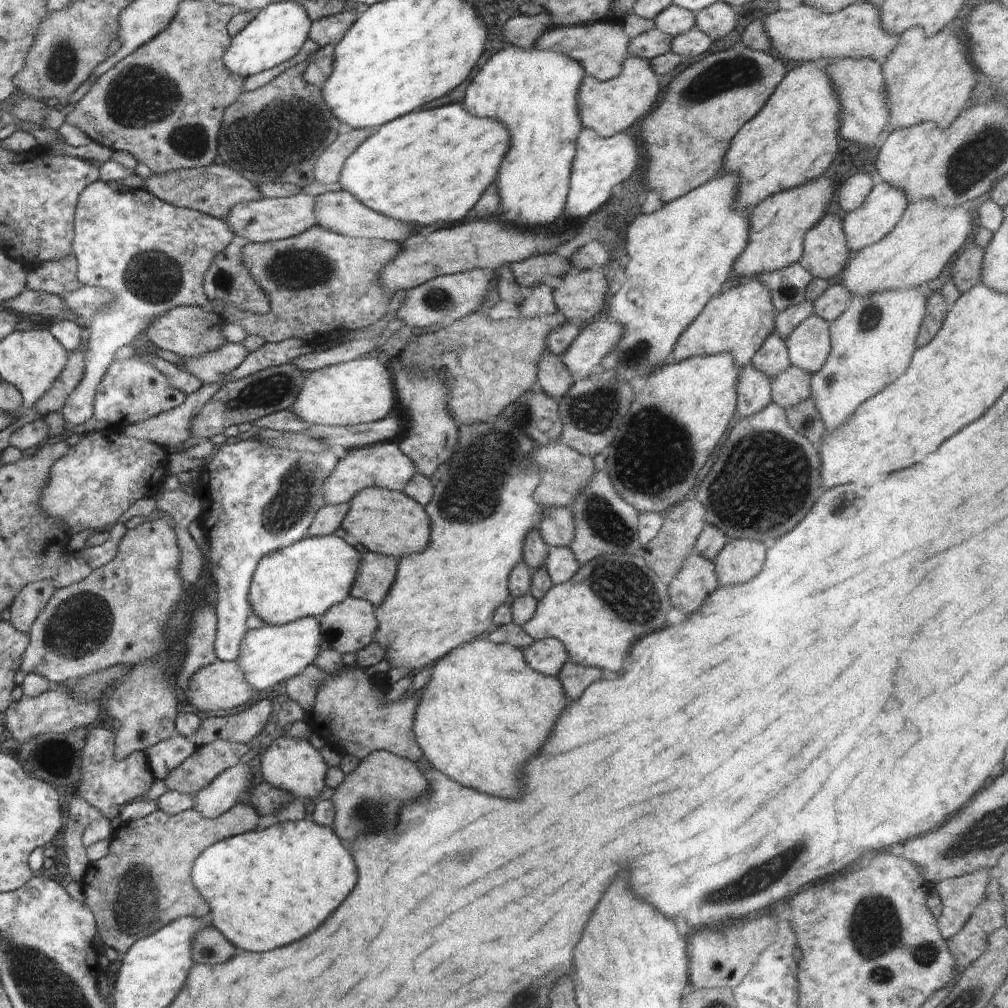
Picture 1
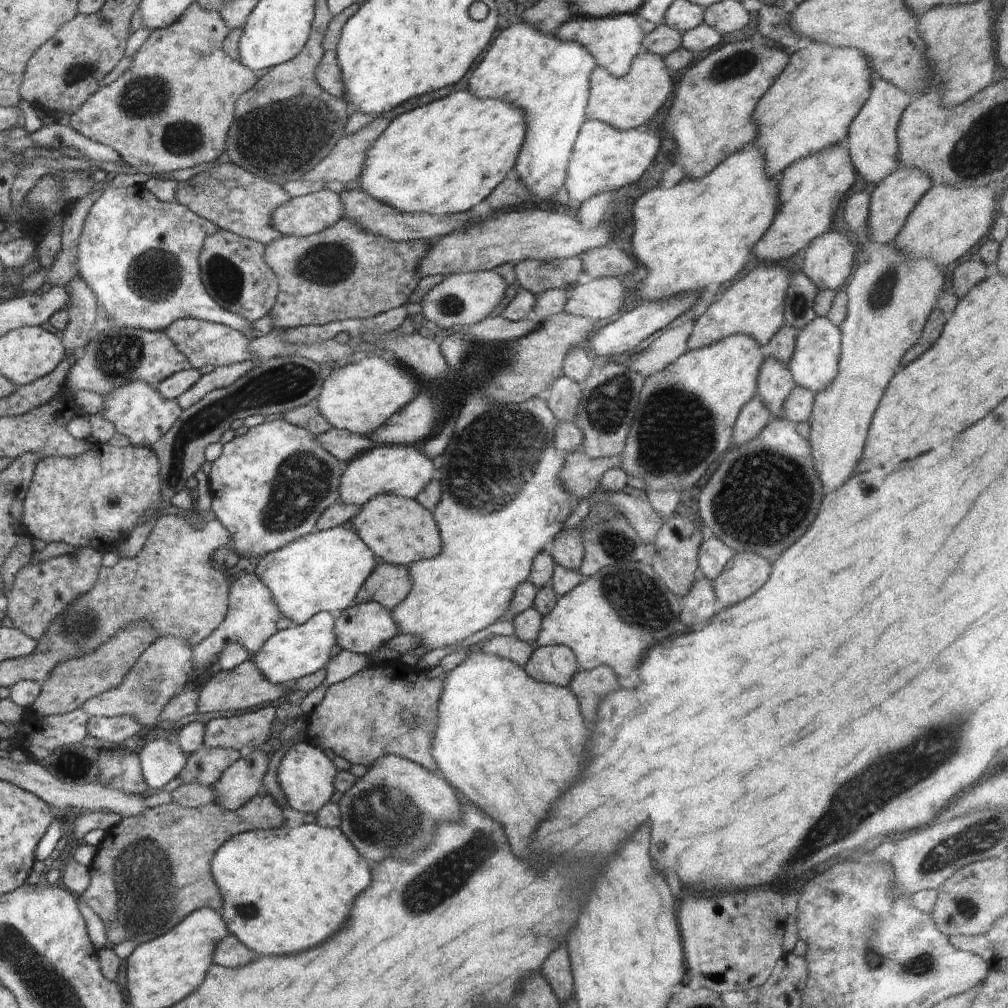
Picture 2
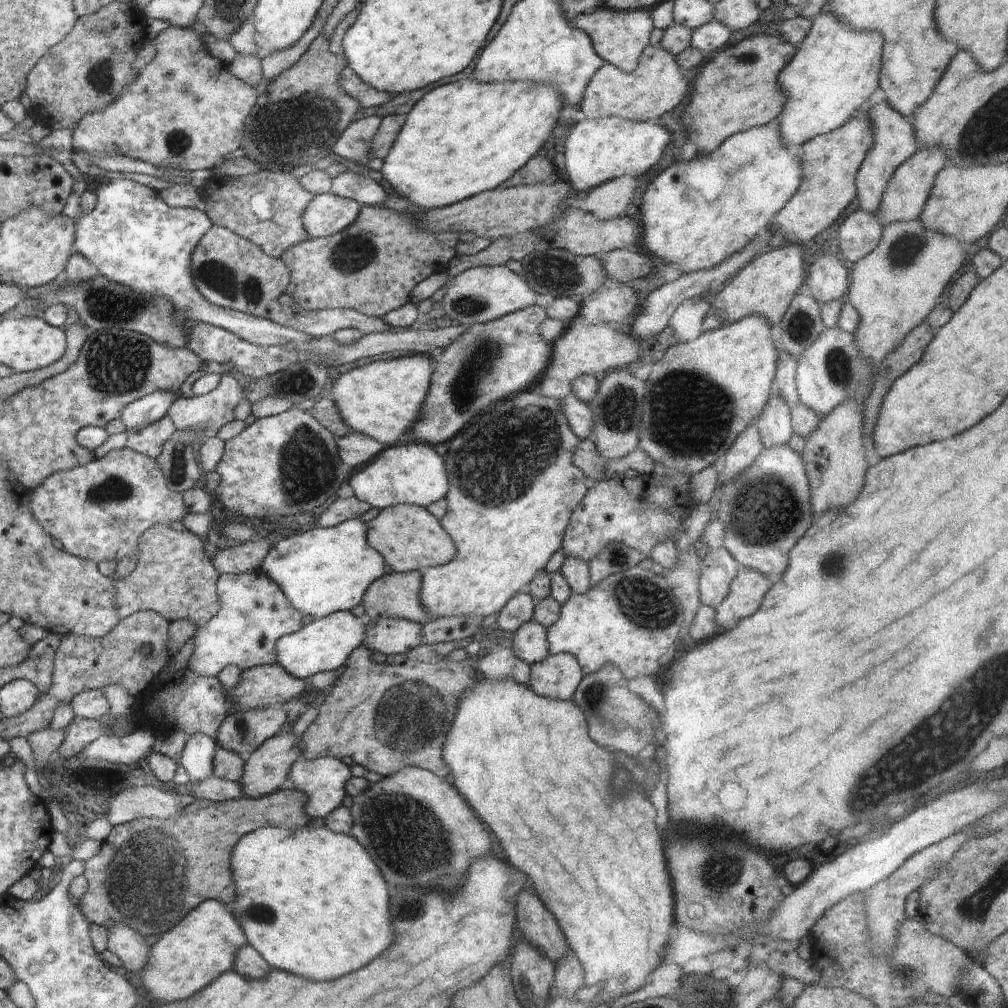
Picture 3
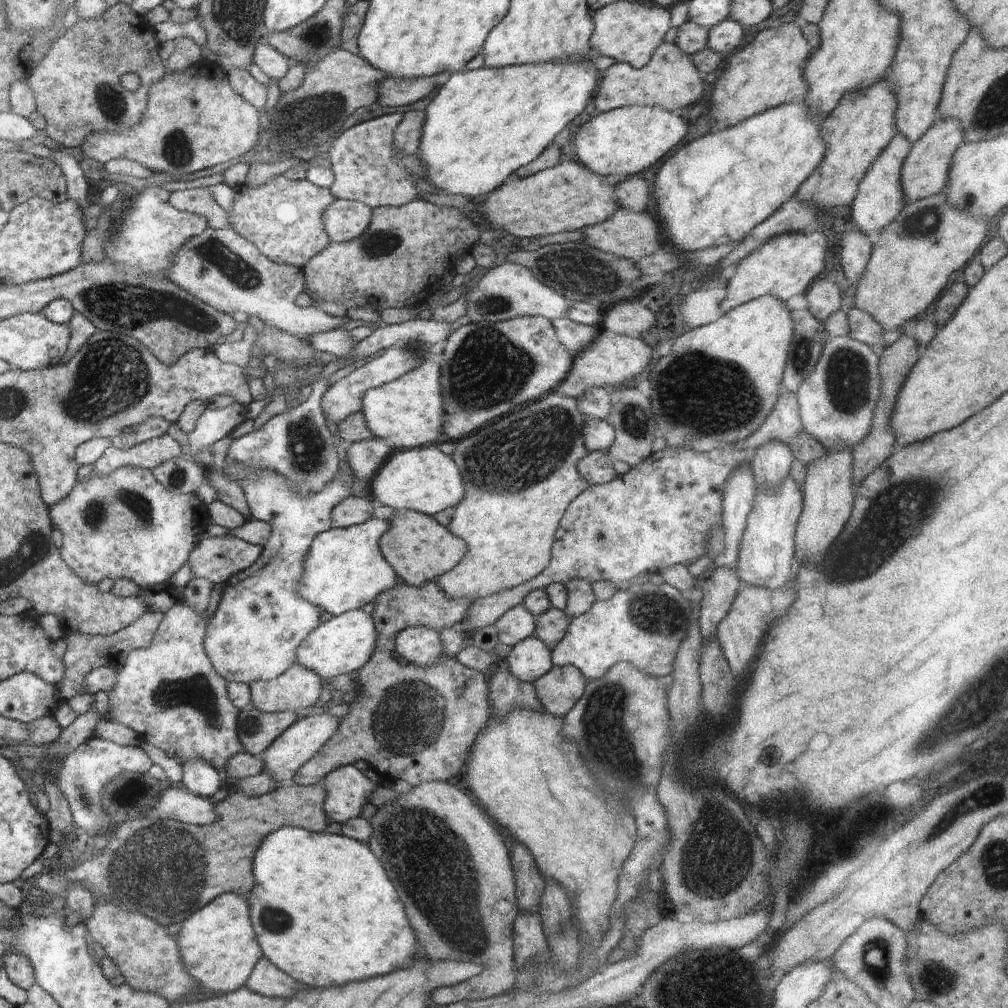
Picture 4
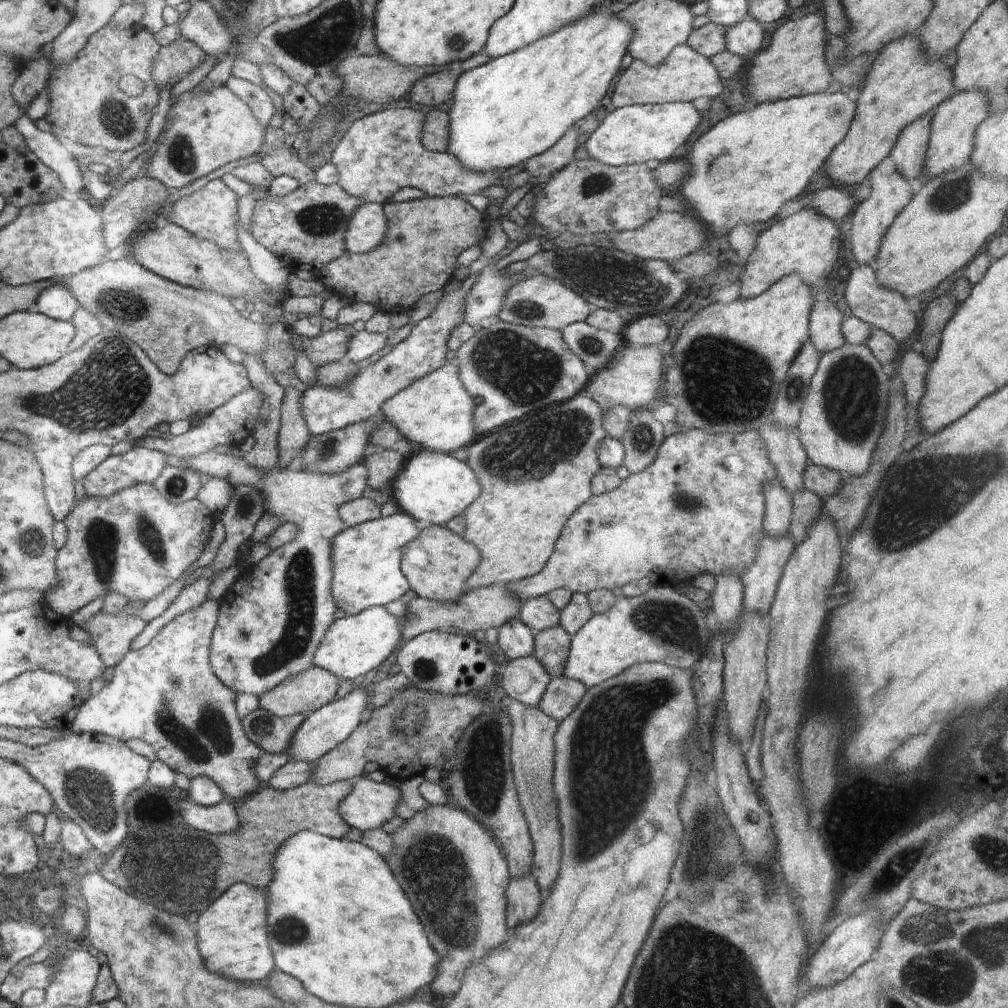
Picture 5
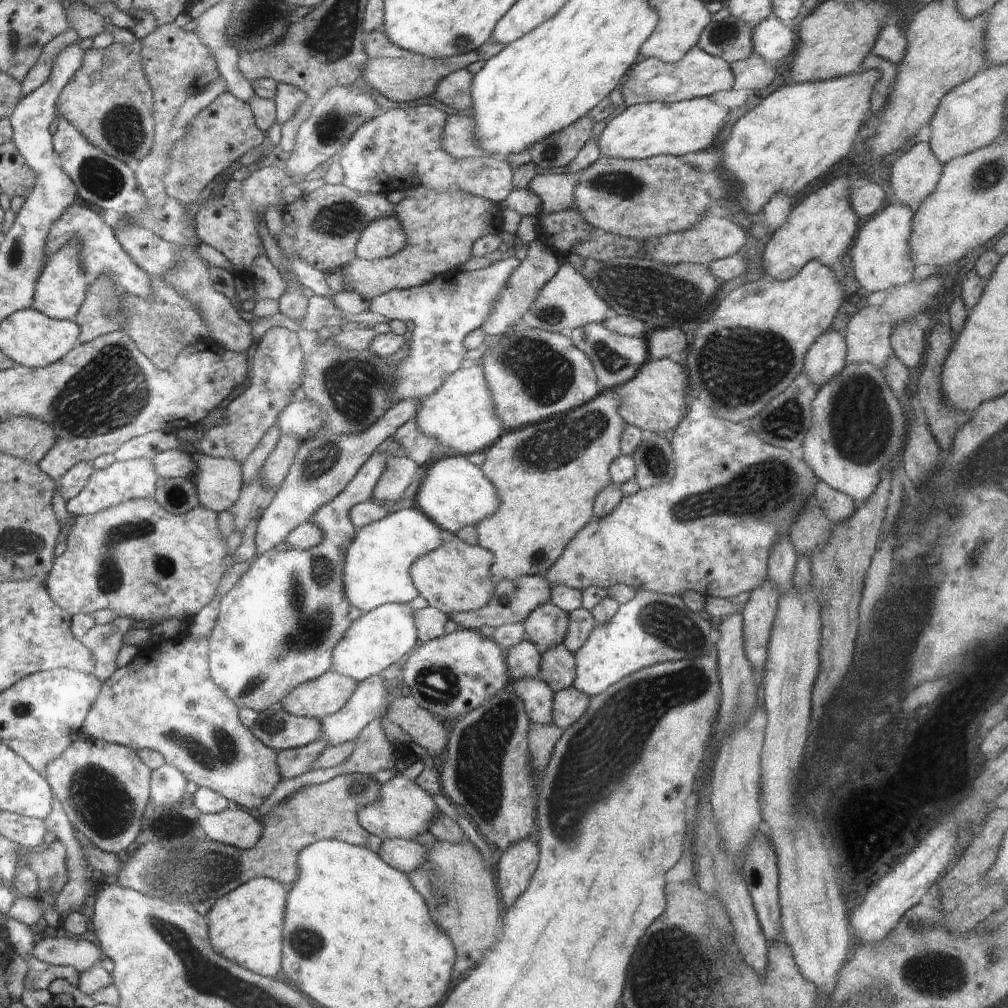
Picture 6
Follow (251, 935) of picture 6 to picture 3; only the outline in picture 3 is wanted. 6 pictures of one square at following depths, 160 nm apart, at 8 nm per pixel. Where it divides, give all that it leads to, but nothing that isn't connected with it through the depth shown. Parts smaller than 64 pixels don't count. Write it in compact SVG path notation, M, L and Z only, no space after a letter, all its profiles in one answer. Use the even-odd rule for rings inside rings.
M208 899L200 902L190 915L151 946L150 963L136 978L157 1005L183 1001L212 984L220 975L234 970L238 954L247 944L246 932L234 911L223 902Z

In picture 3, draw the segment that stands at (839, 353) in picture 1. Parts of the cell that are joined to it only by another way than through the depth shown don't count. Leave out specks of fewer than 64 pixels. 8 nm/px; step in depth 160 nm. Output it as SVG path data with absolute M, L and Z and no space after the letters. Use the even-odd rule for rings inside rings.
M918 218L914 221L896 221L883 227L883 235L876 248L853 264L847 293L849 303L859 314L854 336L862 356L874 368L874 380L881 362L904 342L913 328L926 320L936 303L944 299L948 287L946 284L962 266L966 249L967 247L955 238L925 229ZM854 399L844 401L833 411L820 418L816 430L805 440L804 450L800 453L809 480L810 500L813 511L818 516L826 511L839 511L851 503L864 484L869 467L866 449L873 442L863 435L865 402Z

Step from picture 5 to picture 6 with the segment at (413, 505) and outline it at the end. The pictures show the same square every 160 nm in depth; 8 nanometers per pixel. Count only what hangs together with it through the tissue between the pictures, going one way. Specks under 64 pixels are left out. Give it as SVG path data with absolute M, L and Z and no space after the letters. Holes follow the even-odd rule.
M452 453L425 467L426 476L418 488L413 503L447 535L456 535L464 526L476 524L478 520L482 520L484 516L492 514L498 508L496 488L482 474L482 470L468 460L467 456Z

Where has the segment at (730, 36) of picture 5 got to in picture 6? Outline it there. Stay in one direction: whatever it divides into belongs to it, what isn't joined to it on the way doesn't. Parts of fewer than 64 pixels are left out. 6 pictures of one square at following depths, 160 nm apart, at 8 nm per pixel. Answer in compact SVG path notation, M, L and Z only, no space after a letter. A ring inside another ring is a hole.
M774 14L766 16L752 28L752 53L764 58L766 63L776 64L796 52L797 33L782 24Z

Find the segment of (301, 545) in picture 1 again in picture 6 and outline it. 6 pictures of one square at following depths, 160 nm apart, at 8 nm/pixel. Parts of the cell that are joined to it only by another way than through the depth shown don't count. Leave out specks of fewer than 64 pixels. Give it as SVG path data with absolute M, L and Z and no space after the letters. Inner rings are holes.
M408 505L393 510L374 524L360 528L348 546L343 564L342 583L346 600L352 607L362 610L362 613L370 612L386 603L410 603L415 600L419 593L410 576L410 568L412 564L416 564L416 560L420 560L420 556L438 550L447 536L443 529L425 516L419 507Z

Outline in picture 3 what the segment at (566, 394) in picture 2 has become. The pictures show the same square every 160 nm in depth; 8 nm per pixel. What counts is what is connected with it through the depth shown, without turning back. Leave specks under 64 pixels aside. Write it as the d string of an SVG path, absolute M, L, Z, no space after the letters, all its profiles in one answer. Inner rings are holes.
M570 391L561 401L562 412L566 415L570 430L578 440L590 438L594 426L591 408Z

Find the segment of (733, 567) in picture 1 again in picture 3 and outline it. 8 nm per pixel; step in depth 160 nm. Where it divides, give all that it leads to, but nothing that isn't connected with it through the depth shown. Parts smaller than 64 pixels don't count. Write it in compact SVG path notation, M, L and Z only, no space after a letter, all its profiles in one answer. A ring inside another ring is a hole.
M742 568L730 583L726 598L715 607L716 622L720 630L734 628L744 617L759 609L764 595L772 588L768 575L754 569Z

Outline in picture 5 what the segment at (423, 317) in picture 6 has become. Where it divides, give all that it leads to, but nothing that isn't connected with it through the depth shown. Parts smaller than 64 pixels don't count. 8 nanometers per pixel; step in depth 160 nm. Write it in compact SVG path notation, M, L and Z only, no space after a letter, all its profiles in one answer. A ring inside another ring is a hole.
M467 277L457 290L444 291L436 310L413 326L409 336L393 346L389 353L362 368L356 380L340 388L328 386L307 388L302 394L300 408L310 435L338 431L380 413L384 404L400 390L406 390L415 380L420 380L432 371L438 370L446 360L448 336L452 334L452 328L464 323L464 298L476 277Z

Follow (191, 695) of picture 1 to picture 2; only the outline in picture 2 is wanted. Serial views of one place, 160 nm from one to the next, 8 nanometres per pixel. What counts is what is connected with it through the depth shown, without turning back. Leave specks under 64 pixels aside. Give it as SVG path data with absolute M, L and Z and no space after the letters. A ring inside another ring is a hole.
M249 658L232 671L218 671L210 676L204 683L197 686L199 693L197 713L216 712L216 710L250 710L260 704L278 704L285 698L284 685L272 684L263 677L263 672Z

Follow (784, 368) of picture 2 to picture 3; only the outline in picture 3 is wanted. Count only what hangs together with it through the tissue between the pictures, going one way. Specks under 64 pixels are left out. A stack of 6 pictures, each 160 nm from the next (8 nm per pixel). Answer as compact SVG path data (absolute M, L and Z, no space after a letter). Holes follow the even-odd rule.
M772 395L755 418L765 447L786 444L793 435L791 404L782 395Z

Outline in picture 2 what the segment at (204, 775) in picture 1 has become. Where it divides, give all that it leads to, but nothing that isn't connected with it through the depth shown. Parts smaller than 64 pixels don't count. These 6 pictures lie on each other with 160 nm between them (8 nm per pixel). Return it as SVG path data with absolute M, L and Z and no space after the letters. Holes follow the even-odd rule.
M202 745L187 755L186 766L178 777L186 784L198 783L212 787L214 783L220 782L223 772L241 757L242 753L233 748L206 748Z

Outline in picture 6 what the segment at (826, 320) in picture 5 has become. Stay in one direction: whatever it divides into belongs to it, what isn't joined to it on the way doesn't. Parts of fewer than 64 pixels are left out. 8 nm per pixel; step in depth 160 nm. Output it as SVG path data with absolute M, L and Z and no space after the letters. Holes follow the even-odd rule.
M828 330L824 336L816 338L814 346L805 356L803 369L816 390L840 374L840 370L846 366L846 354L844 330Z

